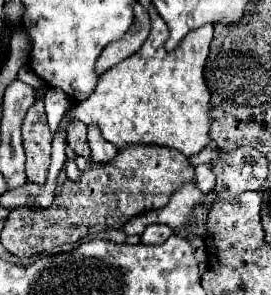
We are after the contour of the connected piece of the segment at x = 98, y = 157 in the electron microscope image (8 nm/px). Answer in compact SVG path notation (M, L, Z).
M89 126L89 146L91 146L91 160L97 164L107 164L117 156L117 148L109 146L109 142L105 142L101 136L101 132L97 130L97 126Z

